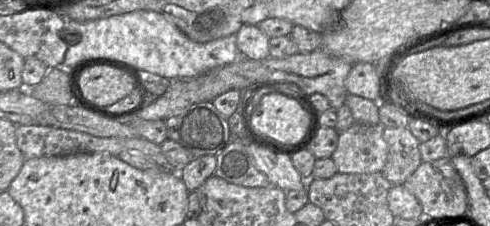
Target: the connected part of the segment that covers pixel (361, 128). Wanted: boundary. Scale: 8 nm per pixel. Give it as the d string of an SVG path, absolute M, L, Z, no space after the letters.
M354 123L339 133L338 144L331 158L337 172L381 172L387 160L388 145L383 138L383 126Z

